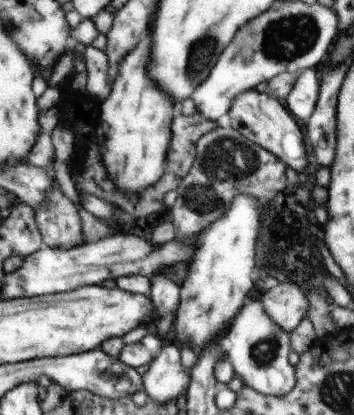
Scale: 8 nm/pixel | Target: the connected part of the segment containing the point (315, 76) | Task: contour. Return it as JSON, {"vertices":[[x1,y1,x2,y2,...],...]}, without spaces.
{"vertices":[[310,68,298,73,298,79,285,100,288,109,291,109,292,113,300,118,300,121,306,123,310,119,310,115,314,113,320,84,319,69]]}

